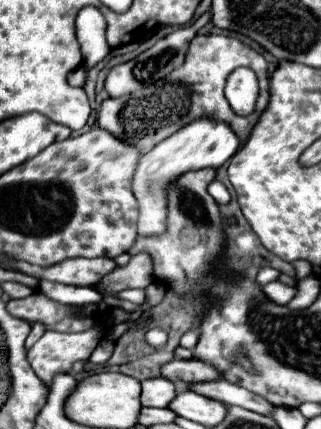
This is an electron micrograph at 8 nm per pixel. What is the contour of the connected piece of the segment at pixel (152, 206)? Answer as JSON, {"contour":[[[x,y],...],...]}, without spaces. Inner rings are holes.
{"contour":[[[194,120],[188,126],[174,132],[168,140],[160,142],[156,148],[146,152],[132,178],[132,194],[138,200],[138,234],[140,236],[158,236],[166,232],[166,214],[168,214],[168,184],[180,178],[184,172],[214,168],[218,170],[226,164],[228,158],[240,148],[238,136],[228,128],[228,124],[218,124],[214,120]]]}

